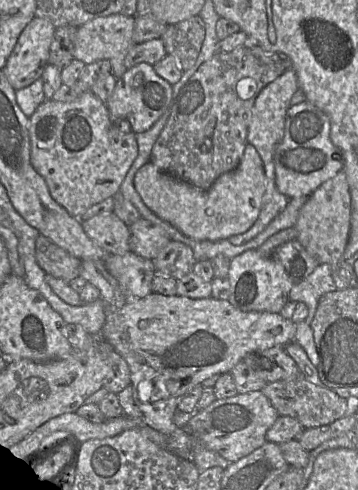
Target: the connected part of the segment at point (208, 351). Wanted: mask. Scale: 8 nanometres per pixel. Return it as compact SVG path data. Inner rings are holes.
M150 293L143 298L124 299L123 306L106 318L100 337L127 362L134 403L142 412L143 421L167 438L173 438L176 434L183 434L185 431L184 428L176 426L173 421L180 401L205 379L213 375L229 373L250 352L286 346L289 342L295 341L304 348L313 366L316 367L319 363L313 331L305 321L295 324L280 313L243 312L228 300L213 297L192 299L179 295L164 296ZM168 380L180 380L179 390L170 393L166 387Z

